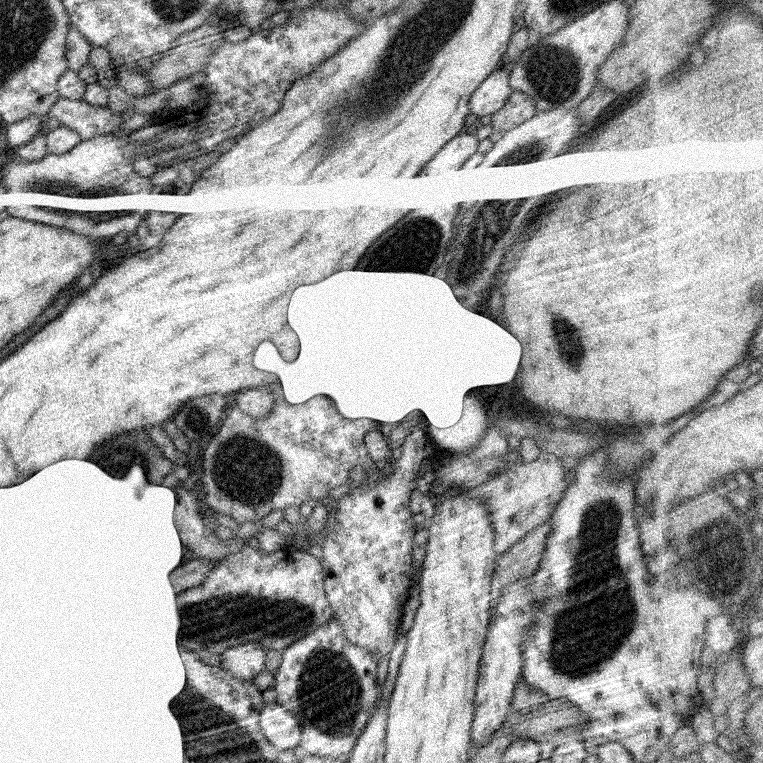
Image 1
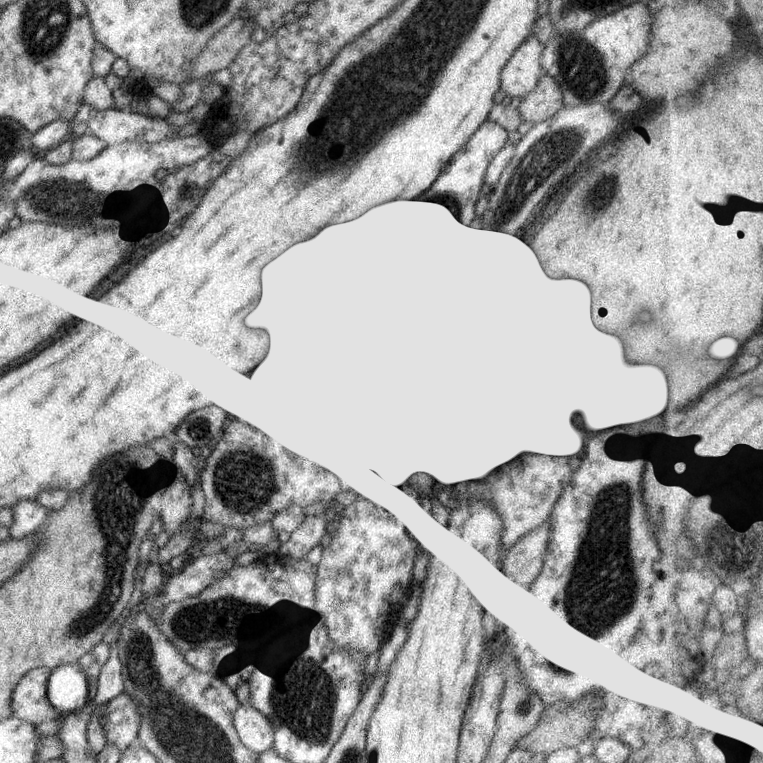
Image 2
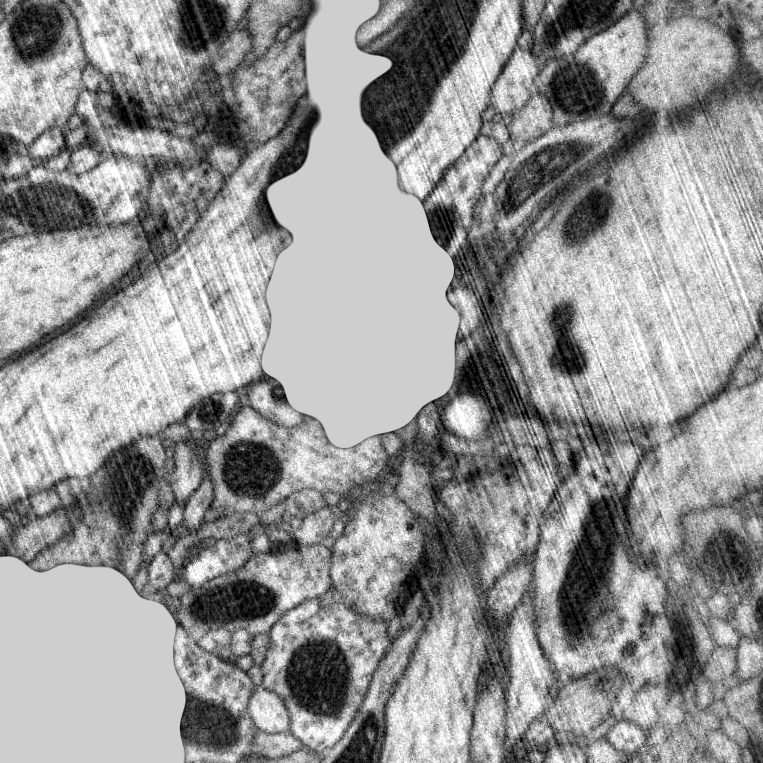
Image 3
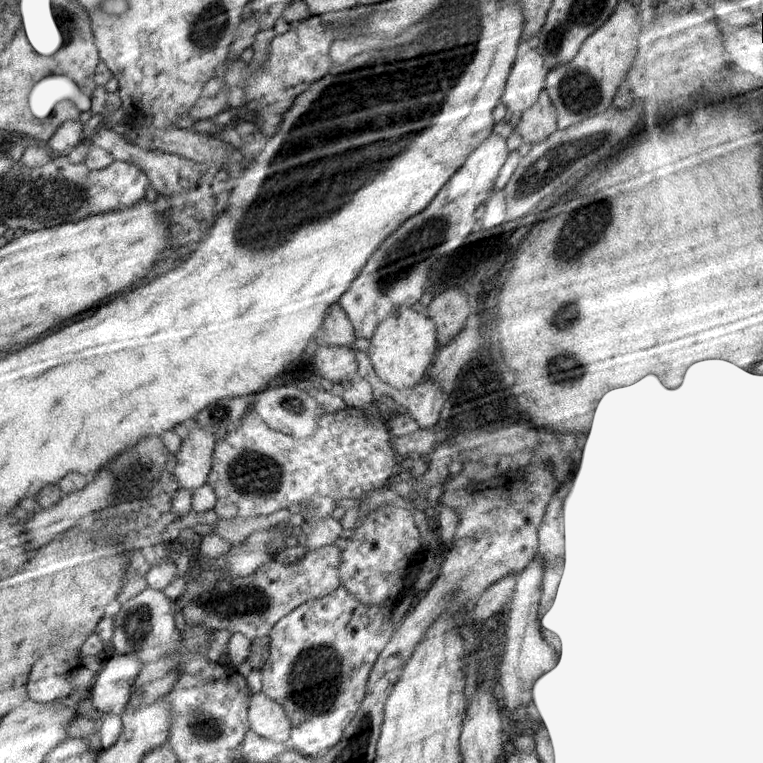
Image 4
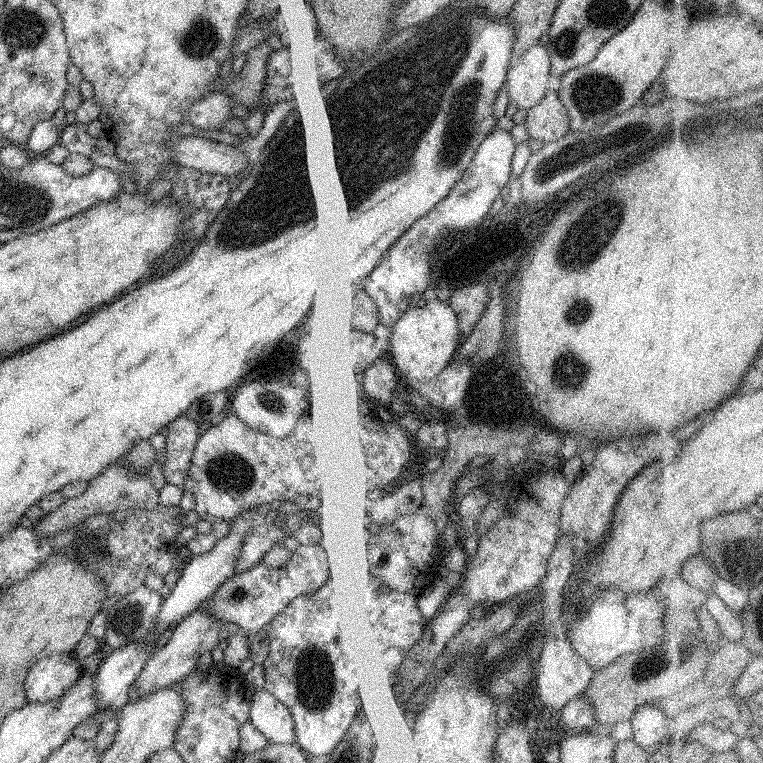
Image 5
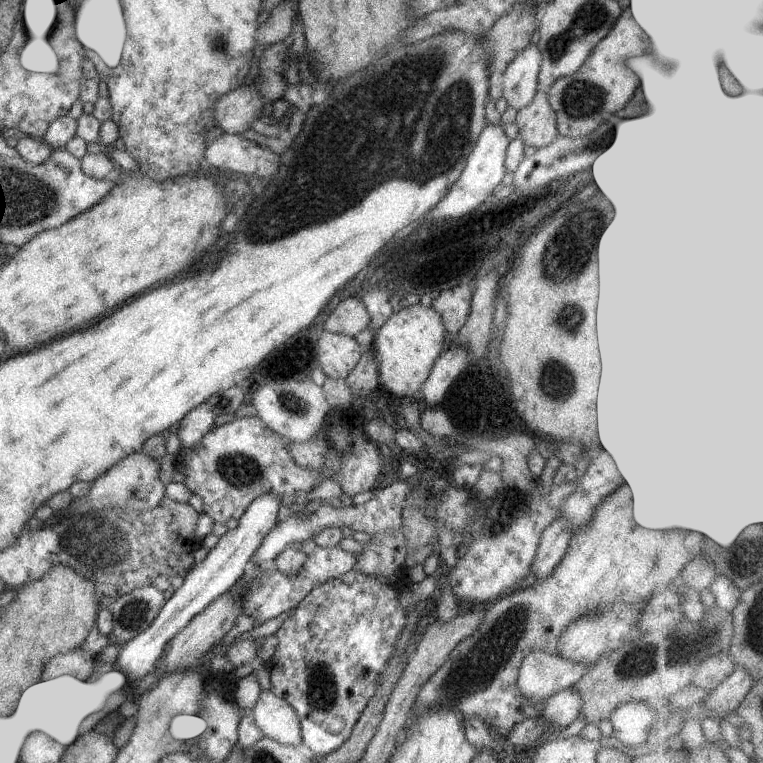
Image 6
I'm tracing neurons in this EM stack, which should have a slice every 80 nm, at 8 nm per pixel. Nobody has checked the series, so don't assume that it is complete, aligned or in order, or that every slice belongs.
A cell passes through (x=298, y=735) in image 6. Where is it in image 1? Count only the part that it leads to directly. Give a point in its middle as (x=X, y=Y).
(x=282, y=729)

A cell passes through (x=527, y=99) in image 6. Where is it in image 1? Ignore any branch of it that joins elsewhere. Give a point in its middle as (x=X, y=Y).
(x=489, y=98)

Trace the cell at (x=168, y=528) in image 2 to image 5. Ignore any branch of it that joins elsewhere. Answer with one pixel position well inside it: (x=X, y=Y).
(x=183, y=436)

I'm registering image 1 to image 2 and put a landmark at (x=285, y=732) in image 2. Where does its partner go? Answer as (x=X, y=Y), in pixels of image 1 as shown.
(x=314, y=729)

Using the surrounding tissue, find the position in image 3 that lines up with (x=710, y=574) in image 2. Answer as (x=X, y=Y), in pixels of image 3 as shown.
(x=702, y=587)

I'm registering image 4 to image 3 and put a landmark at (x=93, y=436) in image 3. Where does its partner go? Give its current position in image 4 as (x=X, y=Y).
(x=95, y=430)

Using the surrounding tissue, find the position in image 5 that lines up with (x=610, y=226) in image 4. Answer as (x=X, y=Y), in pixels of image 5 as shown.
(x=621, y=223)

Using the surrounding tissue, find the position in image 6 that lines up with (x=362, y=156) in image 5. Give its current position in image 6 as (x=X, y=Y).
(x=351, y=158)

